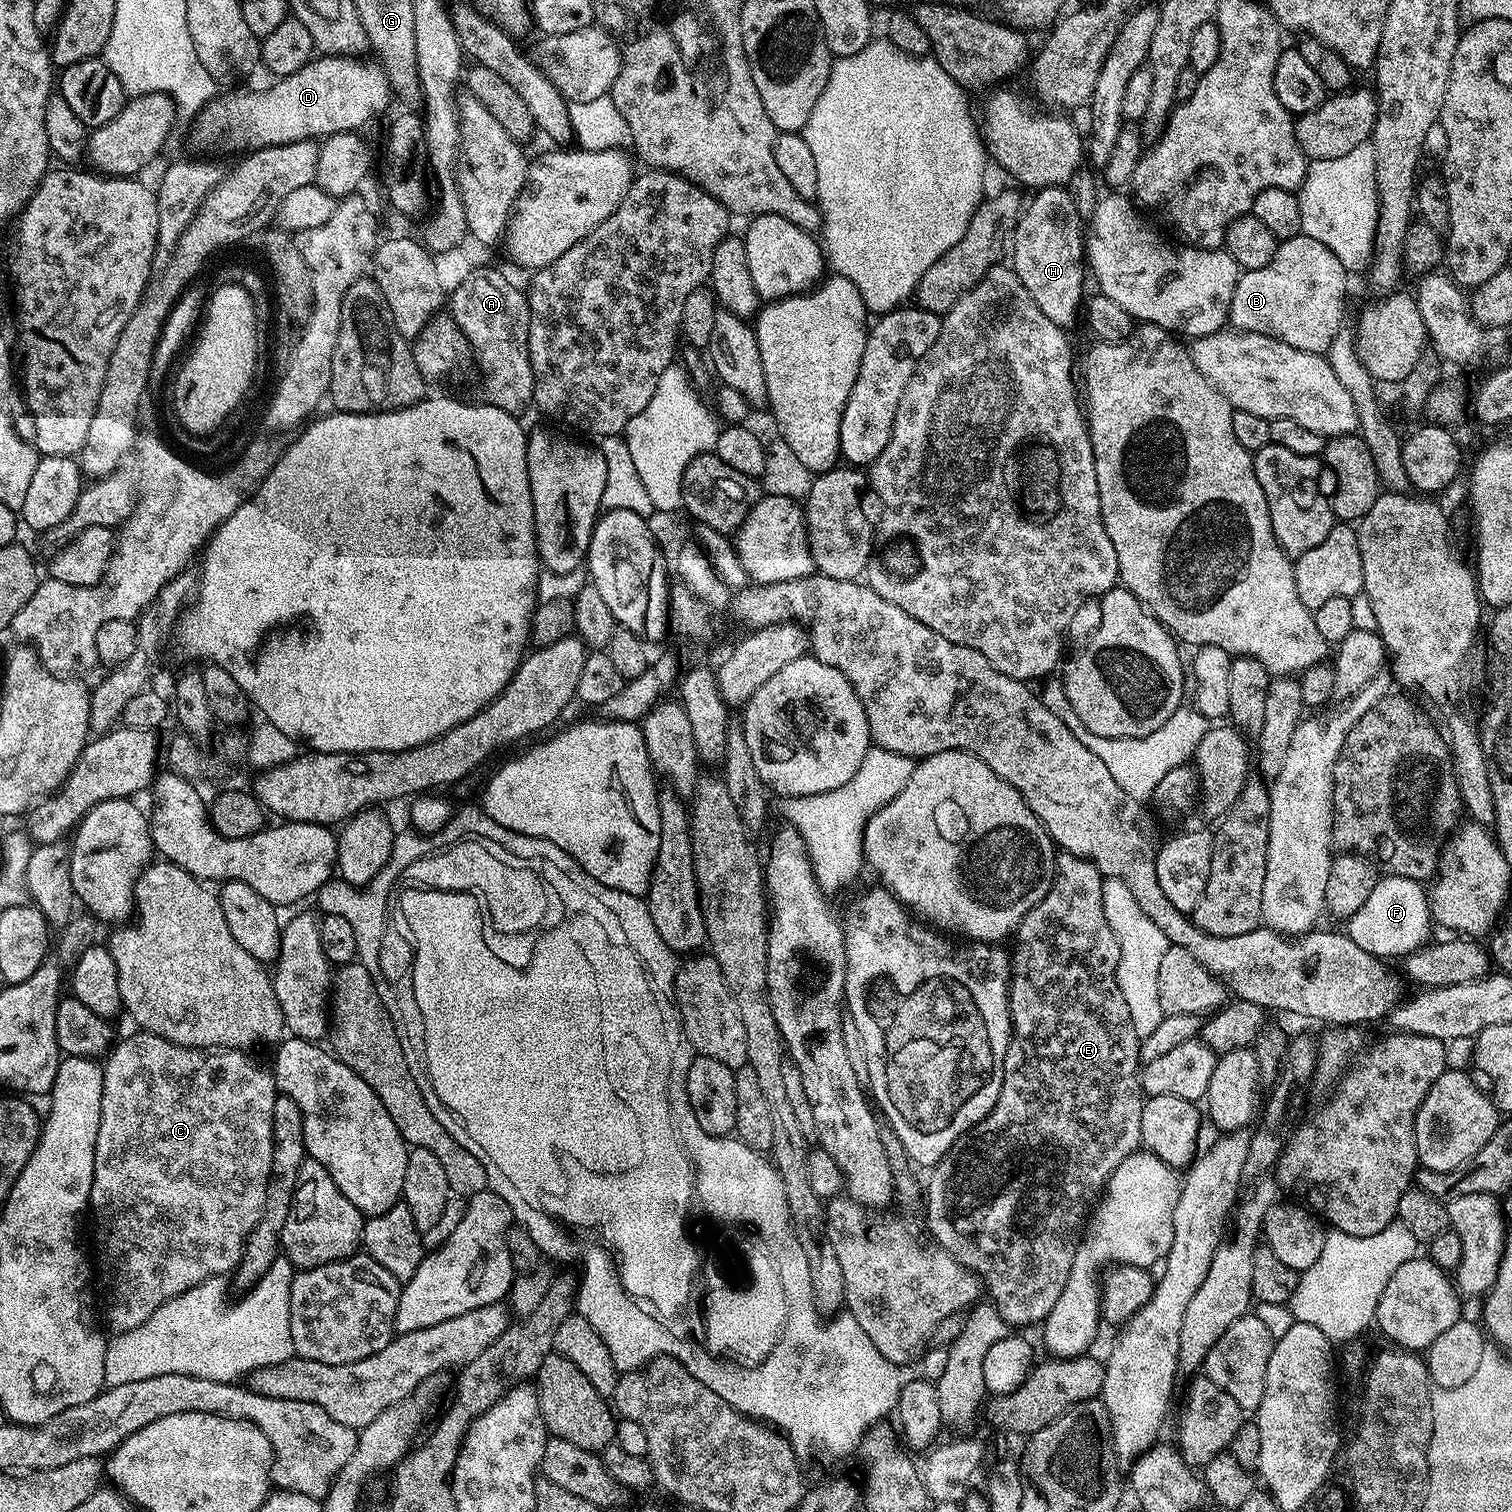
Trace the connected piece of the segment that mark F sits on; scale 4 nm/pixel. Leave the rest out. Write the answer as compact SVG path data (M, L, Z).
M1383 875L1377 879L1374 891L1366 898L1366 902L1348 918L1347 924L1346 934L1371 956L1379 956L1383 960L1390 960L1390 957L1396 956L1397 958L1406 957L1423 947L1430 938L1428 934L1430 926L1432 927L1432 919L1428 906L1427 891L1421 881L1402 878L1401 876Z

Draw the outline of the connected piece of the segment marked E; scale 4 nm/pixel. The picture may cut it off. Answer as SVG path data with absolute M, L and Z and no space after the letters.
M1061 851L1054 860L1052 885L1042 899L1030 909L1019 928L1014 933L1016 945L1010 948L1010 979L1008 982L1008 1009L1012 1015L1012 1037L1008 1040L1008 1049L1004 1059L1004 1081L998 1094L998 1102L992 1113L982 1122L974 1125L969 1132L962 1134L950 1146L950 1150L931 1169L932 1177L928 1180L928 1228L932 1231L931 1239L948 1252L963 1268L968 1268L980 1277L991 1303L996 1305L1002 1318L1009 1325L1039 1325L1054 1310L1054 1302L1062 1294L1070 1278L1070 1266L1074 1266L1076 1246L1082 1239L1082 1229L1090 1215L1090 1209L1097 1203L1098 1197L1108 1186L1108 1180L1118 1170L1122 1161L1141 1147L1142 1130L1142 1089L1138 1073L1142 1068L1140 1058L1141 1037L1134 1030L1130 1018L1130 1006L1122 998L1122 990L1116 981L1116 971L1120 961L1118 938L1106 922L1102 904L1102 886L1104 880L1095 863L1084 860L1081 856Z

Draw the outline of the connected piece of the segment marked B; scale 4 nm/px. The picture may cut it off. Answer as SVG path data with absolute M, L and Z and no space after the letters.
M1303 234L1281 240L1277 243L1276 253L1270 263L1258 270L1241 271L1234 286L1228 319L1235 331L1262 334L1278 342L1286 342L1286 346L1294 346L1294 350L1324 354L1338 330L1346 324L1344 295L1348 292L1348 279L1348 269L1342 266L1342 262L1338 262L1338 258L1334 258L1330 250L1326 250L1326 246L1322 246L1322 242L1314 242L1314 238Z

